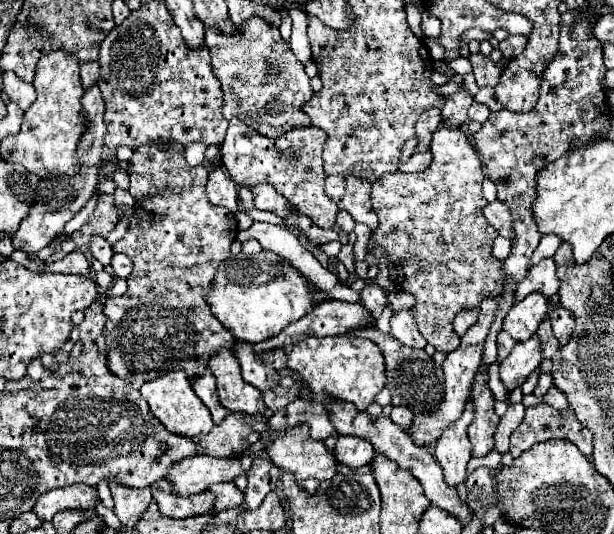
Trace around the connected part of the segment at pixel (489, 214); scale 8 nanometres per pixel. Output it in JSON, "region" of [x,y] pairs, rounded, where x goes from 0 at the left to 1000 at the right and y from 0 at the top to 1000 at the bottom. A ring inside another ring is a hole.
{"region":[[[806,375],[806,378],[793,378],[787,386],[787,404],[796,412],[796,419],[813,434],[813,442],[819,446],[836,446],[836,408],[829,401],[829,390],[816,378],[816,375]]]}

